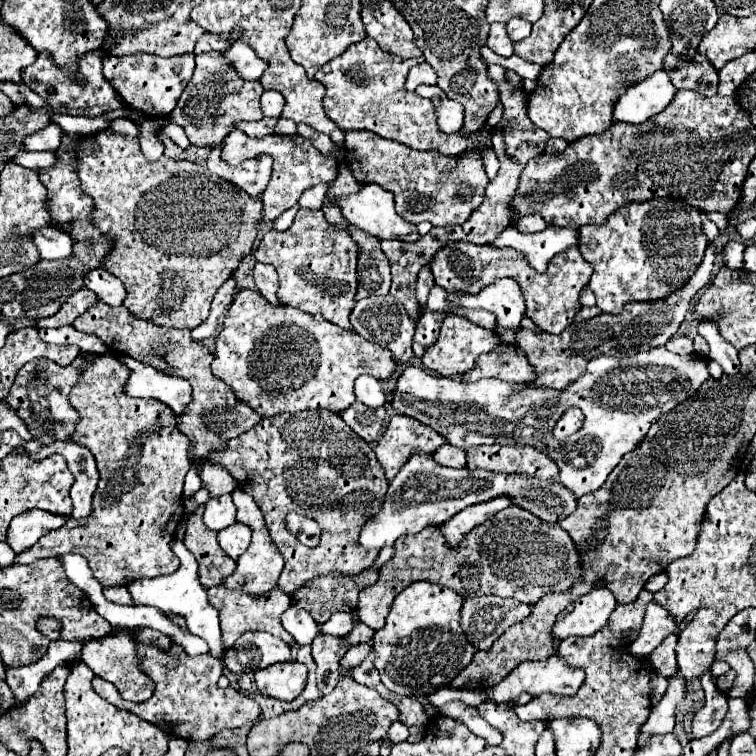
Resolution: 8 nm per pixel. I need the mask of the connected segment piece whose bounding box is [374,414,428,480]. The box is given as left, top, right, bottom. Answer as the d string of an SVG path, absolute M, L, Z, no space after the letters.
M392 416L382 440L376 442L374 452L382 468L386 470L386 478L392 480L392 462L404 462L404 446L424 446L424 426L416 422L416 418L408 416Z

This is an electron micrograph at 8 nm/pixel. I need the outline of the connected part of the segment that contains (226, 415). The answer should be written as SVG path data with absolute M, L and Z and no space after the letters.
M96 302L92 308L88 308L80 318L74 320L72 326L80 332L96 334L110 350L126 352L126 356L150 364L166 374L182 376L192 384L192 402L188 404L188 410L182 416L178 416L178 428L190 438L190 460L194 460L196 456L206 458L210 450L224 448L226 440L246 432L256 422L260 422L260 416L242 402L238 402L230 386L226 386L220 378L216 378L210 372L212 352L202 342L192 340L190 330L156 326L154 322L136 318L124 306L112 308L104 302Z

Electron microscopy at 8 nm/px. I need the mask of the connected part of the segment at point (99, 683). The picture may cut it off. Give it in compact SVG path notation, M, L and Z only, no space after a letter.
M174 640L168 650L162 650L154 644L136 642L136 654L140 658L140 670L144 670L156 684L154 696L142 704L134 704L122 700L118 690L112 686L112 682L106 682L104 678L98 676L92 678L94 690L114 706L130 710L142 720L156 724L164 732L170 732L170 736L178 736L184 740L208 740L224 728L240 728L248 722L258 720L262 710L252 698L244 696L236 688L220 690L216 686L216 680L222 676L224 670L220 660L212 656L188 656L184 648Z

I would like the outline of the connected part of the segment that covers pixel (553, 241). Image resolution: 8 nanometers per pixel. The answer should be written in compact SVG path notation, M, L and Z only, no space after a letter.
M508 226L494 242L492 246L512 246L514 250L522 252L530 266L538 272L544 272L550 258L558 252L564 252L572 246L578 246L578 232L570 228L554 228L548 226L542 232L536 234L522 234L514 226Z

